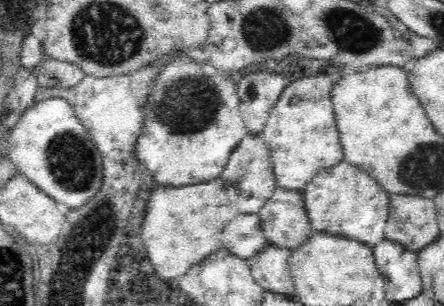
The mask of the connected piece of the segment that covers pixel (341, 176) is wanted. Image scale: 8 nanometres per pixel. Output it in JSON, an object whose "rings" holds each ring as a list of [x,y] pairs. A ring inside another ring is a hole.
{"rings":[[[343,161],[332,168],[322,169],[304,187],[304,200],[312,230],[316,232],[328,232],[332,236],[346,234],[342,238],[360,240],[370,248],[384,238],[384,228],[389,218],[388,194],[374,178],[370,178],[364,170],[358,170],[355,165]]]}

